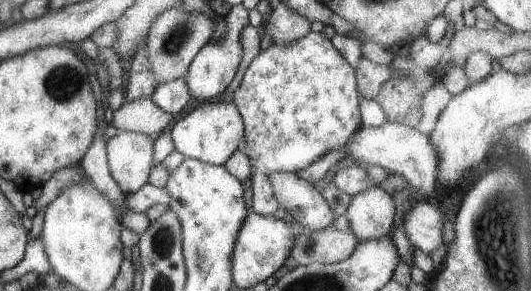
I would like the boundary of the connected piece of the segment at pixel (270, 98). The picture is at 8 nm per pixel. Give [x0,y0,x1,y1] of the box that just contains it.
[231,31,361,216]

